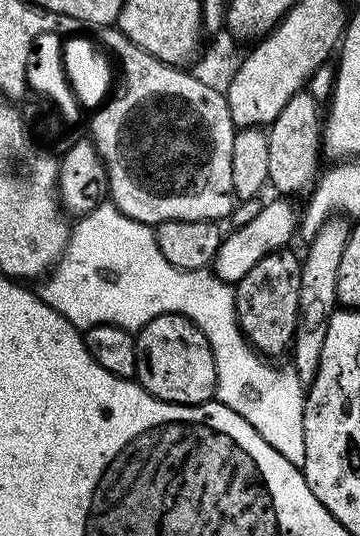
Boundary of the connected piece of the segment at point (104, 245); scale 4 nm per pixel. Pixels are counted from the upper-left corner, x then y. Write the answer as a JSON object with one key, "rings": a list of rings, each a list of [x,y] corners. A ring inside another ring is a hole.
{"rings":[[[113,203],[98,204],[90,213],[81,214],[73,222],[62,258],[45,274],[42,283],[42,302],[64,315],[64,319],[68,319],[68,323],[72,323],[80,331],[97,325],[115,325],[121,329],[137,331],[165,313],[178,313],[193,321],[208,339],[212,355],[216,359],[217,400],[232,407],[236,415],[248,419],[248,423],[256,427],[264,443],[276,447],[276,451],[280,451],[280,455],[284,455],[288,463],[299,467],[304,463],[304,407],[307,390],[297,377],[297,372],[293,367],[273,369],[270,366],[273,364],[246,340],[242,328],[238,326],[233,284],[221,281],[217,275],[206,269],[184,271],[172,267],[172,263],[168,263],[168,259],[160,255],[151,226],[124,215]],[[125,249],[139,249],[142,253],[132,254],[130,262],[126,262],[126,257],[122,254]]]}

